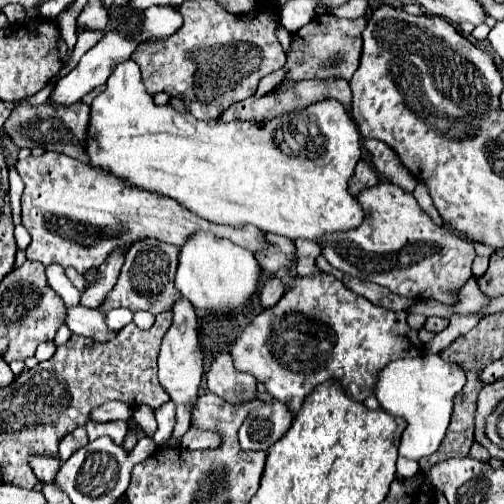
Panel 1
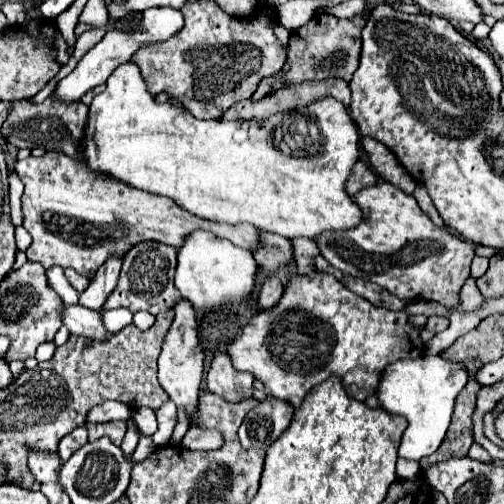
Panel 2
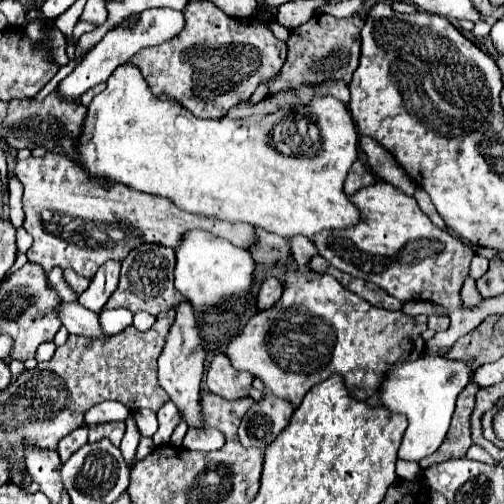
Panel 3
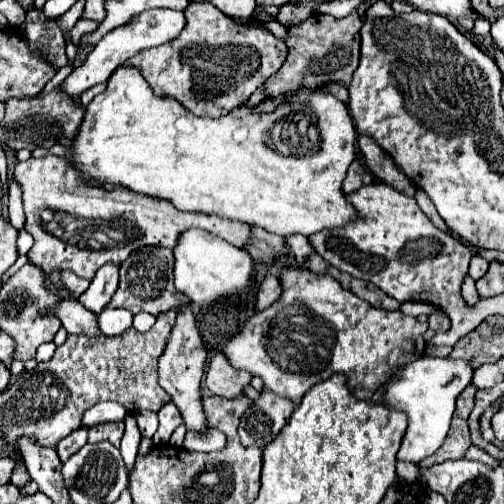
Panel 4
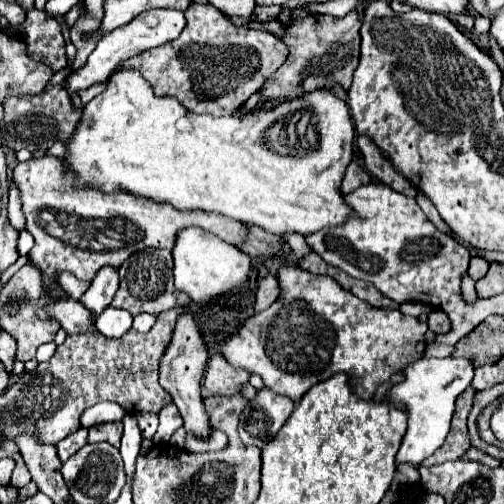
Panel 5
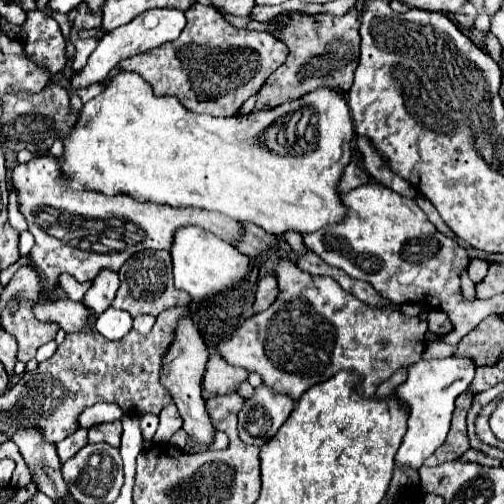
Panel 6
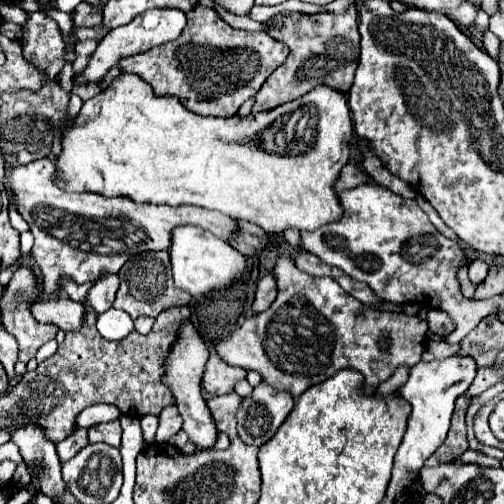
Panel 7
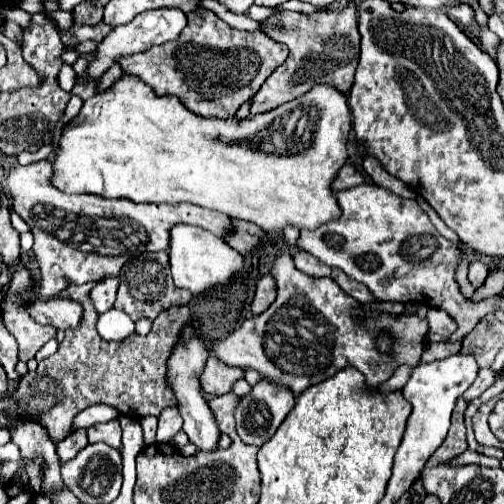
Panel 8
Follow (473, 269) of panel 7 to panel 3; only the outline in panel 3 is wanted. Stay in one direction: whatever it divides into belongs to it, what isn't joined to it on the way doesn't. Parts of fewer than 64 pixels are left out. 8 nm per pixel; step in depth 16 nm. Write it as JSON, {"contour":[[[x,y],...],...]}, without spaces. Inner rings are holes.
{"contour":[[[474,256],[472,266],[470,266],[470,276],[472,276],[474,280],[478,280],[486,270],[488,270],[488,260],[482,258],[482,256]]]}

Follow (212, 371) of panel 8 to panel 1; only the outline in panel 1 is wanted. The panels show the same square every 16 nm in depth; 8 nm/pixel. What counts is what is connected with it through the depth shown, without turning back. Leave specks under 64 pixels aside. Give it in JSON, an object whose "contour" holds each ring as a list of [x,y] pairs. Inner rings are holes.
{"contour":[[[228,352],[220,354],[212,368],[206,374],[208,390],[216,396],[228,400],[228,404],[244,404],[256,400],[256,380],[250,374],[238,372],[232,364],[232,356]]]}

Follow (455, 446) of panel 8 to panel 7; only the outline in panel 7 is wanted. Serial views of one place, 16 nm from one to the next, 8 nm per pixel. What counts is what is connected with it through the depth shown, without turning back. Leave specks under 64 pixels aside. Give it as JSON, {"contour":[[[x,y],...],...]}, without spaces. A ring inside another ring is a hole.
{"contour":[[[464,394],[456,400],[456,410],[452,416],[452,426],[448,432],[448,438],[444,440],[444,444],[426,460],[428,466],[436,466],[442,462],[450,462],[456,460],[458,456],[462,456],[468,450],[468,438],[466,438],[466,410],[470,406],[470,398]]]}

